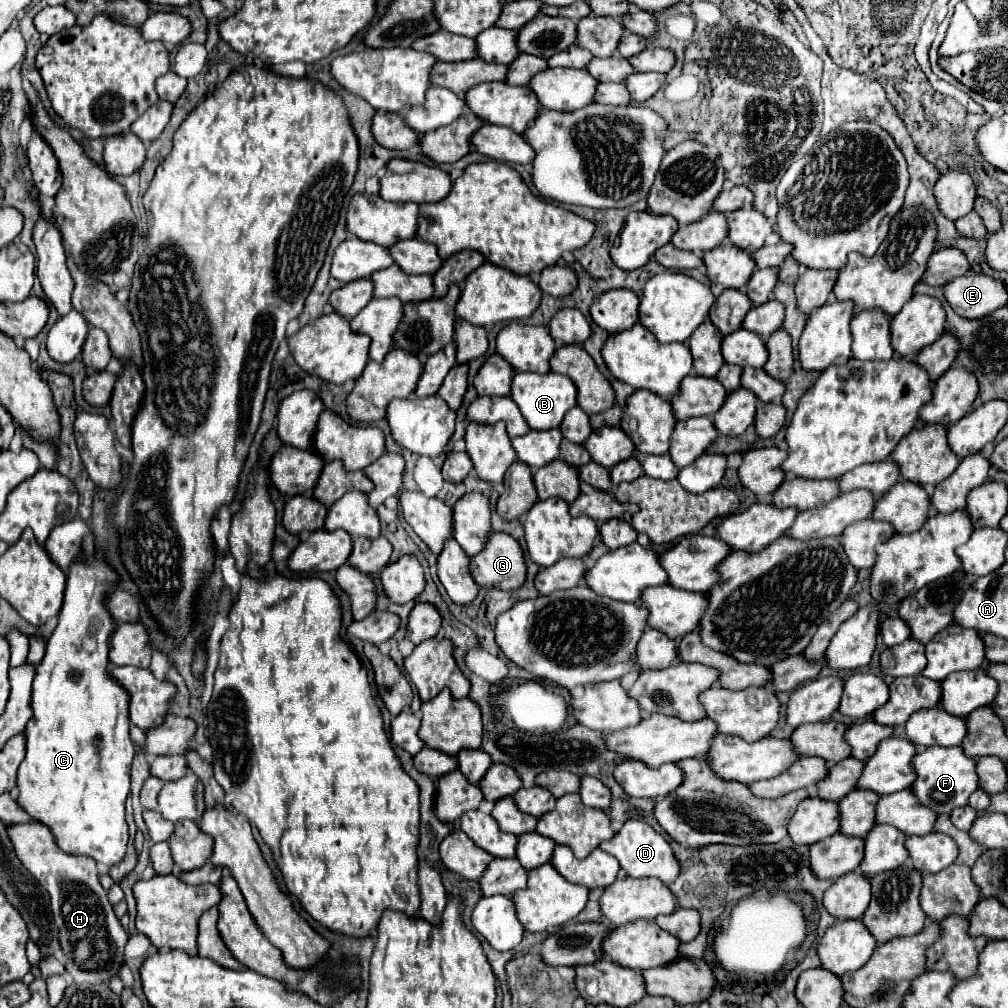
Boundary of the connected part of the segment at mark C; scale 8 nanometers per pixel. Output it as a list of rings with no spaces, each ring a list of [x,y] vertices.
[[[91,555],[75,563],[67,575],[65,603],[59,613],[59,623],[47,639],[47,651],[33,679],[33,717],[25,727],[25,759],[17,775],[17,803],[35,821],[47,825],[55,835],[61,851],[87,855],[101,867],[111,867],[125,857],[127,821],[125,799],[129,793],[129,769],[135,757],[135,747],[129,739],[129,695],[107,675],[109,665],[109,635],[115,621],[105,609],[105,595],[117,583],[117,573],[99,557]]]

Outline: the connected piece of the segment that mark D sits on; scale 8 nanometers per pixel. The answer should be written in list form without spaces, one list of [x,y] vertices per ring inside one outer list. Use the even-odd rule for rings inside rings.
[[[637,819],[625,821],[625,825],[621,827],[621,831],[613,839],[603,841],[599,845],[599,849],[603,849],[605,853],[613,855],[619,861],[621,869],[629,877],[657,877],[665,885],[669,885],[679,875],[679,863],[675,861],[671,845],[667,843],[667,839],[663,835],[659,835],[657,831],[653,831],[653,827],[647,825],[645,821],[637,821]]]

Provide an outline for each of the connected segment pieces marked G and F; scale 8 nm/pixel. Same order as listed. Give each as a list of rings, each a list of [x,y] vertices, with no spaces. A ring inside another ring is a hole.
[[[507,533],[487,535],[485,549],[471,557],[471,575],[479,587],[513,591],[525,581],[525,559],[521,545]]]
[[[927,747],[915,755],[911,765],[915,771],[915,783],[911,783],[913,795],[921,805],[931,807],[931,811],[935,811],[937,815],[949,815],[953,809],[967,805],[969,795],[979,787],[975,759],[963,755],[961,747]]]

